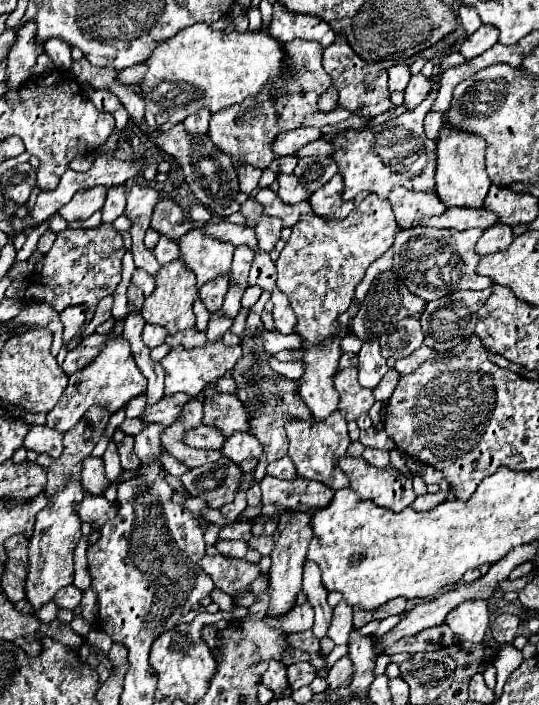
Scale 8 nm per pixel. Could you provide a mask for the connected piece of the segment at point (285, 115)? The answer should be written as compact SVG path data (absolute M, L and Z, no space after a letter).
M292 40L282 44L284 60L278 78L272 78L262 92L254 98L244 100L240 106L230 106L212 114L210 136L212 142L228 152L234 162L248 162L260 170L266 170L276 158L272 152L272 142L280 132L302 128L308 114L318 112L318 98L324 94L332 80L322 68L322 46L314 40Z

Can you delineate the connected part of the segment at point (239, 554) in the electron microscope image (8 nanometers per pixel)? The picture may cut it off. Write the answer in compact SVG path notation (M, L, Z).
M216 540L216 550L224 556L232 556L232 558L242 558L242 560L250 560L250 562L258 562L260 560L260 554L256 550L252 550L248 546L248 542L244 540Z

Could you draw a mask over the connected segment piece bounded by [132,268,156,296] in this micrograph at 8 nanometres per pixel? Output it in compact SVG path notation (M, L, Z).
M138 268L138 270L134 272L134 276L132 276L132 284L134 284L134 282L136 282L136 286L142 288L142 292L144 292L146 296L150 296L150 294L154 292L154 284L156 284L154 278L152 278L148 272L140 270L140 268Z

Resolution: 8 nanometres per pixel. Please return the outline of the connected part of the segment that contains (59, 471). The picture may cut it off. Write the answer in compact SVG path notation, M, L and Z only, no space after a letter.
M92 406L84 418L72 428L68 434L64 434L64 452L58 460L48 460L48 456L38 456L38 464L46 468L48 474L48 486L46 486L46 498L48 505L38 516L36 516L36 526L34 534L30 538L30 566L28 566L28 578L26 578L26 598L32 604L34 610L42 608L46 602L54 598L54 594L70 586L74 582L74 562L72 554L74 548L82 536L80 532L80 516L74 508L74 504L82 502L84 490L80 486L80 472L82 472L82 460L88 458L98 444L100 436L106 430L106 424L110 420L110 410L106 406Z

